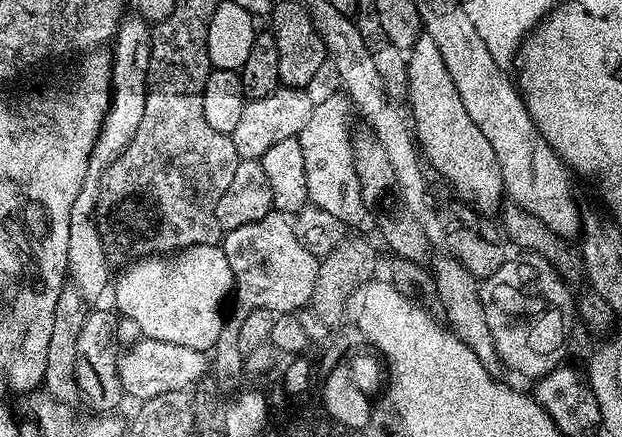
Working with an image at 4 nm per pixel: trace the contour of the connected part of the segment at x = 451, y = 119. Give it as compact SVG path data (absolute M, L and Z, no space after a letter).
M423 33L417 35L407 57L406 103L407 106L412 106L410 127L420 155L431 170L433 167L456 190L461 204L471 207L484 217L488 217L491 211L499 212L506 196L498 157L494 157L494 148L490 146L490 141L486 141L482 129L474 125L470 113L466 113L462 106L462 97L458 97L458 89L454 89L454 81L442 61L442 53L438 53L438 45L434 45L434 37Z

